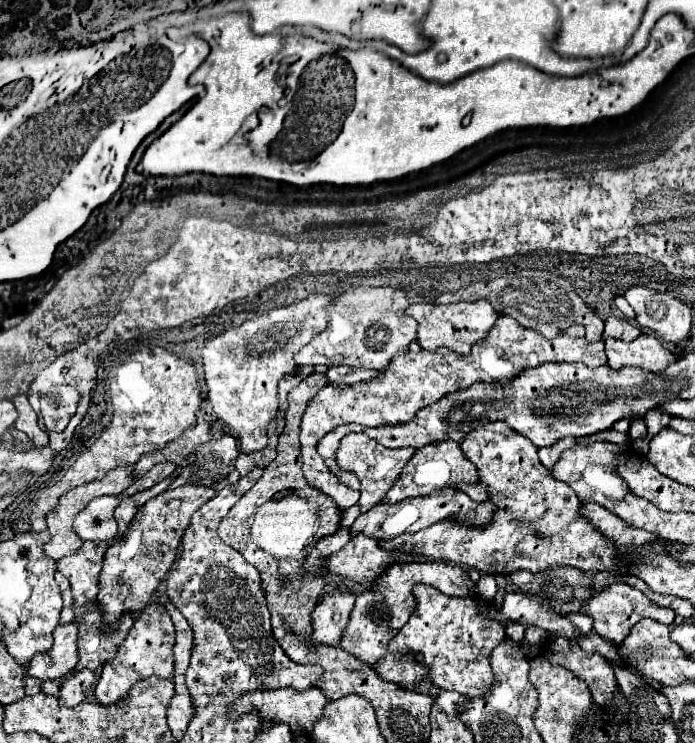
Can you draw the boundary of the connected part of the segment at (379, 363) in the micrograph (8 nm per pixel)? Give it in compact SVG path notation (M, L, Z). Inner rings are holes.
M358 287L344 291L330 301L326 331L294 355L296 365L348 365L382 371L394 355L406 353L410 343L416 341L418 323L406 315L408 305L404 291L392 287Z

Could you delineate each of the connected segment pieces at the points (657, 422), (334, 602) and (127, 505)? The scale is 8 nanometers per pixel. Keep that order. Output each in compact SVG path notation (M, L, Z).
M658 411L648 413L648 415L644 417L644 421L646 421L646 425L648 425L648 437L654 437L656 433L660 433L662 427L668 427L670 419L672 419L672 417L666 417L666 413L658 413Z
M334 589L328 597L324 597L312 613L312 639L322 645L338 645L348 623L350 611L354 607L354 601L356 597L350 589Z
M124 499L124 501L118 505L118 509L116 509L116 519L118 519L118 515L120 515L120 519L122 519L122 521L118 521L118 523L120 523L120 525L128 525L128 523L132 521L136 509L138 509L138 505L134 505L132 499Z

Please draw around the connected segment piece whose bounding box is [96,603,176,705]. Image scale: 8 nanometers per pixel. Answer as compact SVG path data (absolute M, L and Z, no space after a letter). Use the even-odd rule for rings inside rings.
M150 603L134 621L128 637L118 647L116 657L104 665L102 677L96 685L96 699L104 705L116 703L120 697L126 697L126 693L132 689L134 683L150 675L172 679L174 677L172 675L174 673L174 651L172 651L174 637L176 637L176 629L170 615L166 613L166 607L158 603Z

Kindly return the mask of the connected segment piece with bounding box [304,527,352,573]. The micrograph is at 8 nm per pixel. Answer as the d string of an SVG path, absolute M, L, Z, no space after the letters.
M342 527L338 533L334 533L334 535L330 535L330 537L320 539L320 541L316 543L316 547L312 549L310 557L306 559L306 565L304 565L304 567L306 567L310 573L314 573L316 565L318 565L318 557L328 557L328 555L336 553L338 549L342 549L342 547L348 543L348 539L350 539L350 537L352 537L352 535L350 535L350 531L348 531L346 527Z

